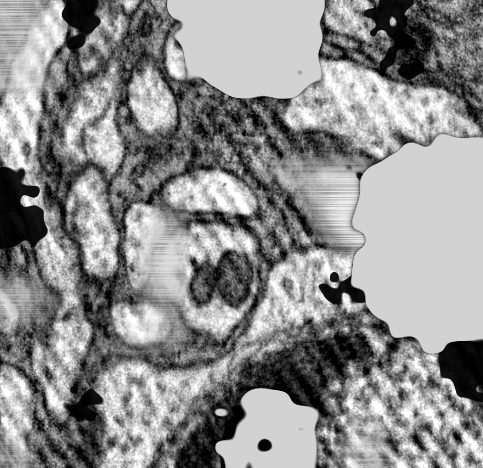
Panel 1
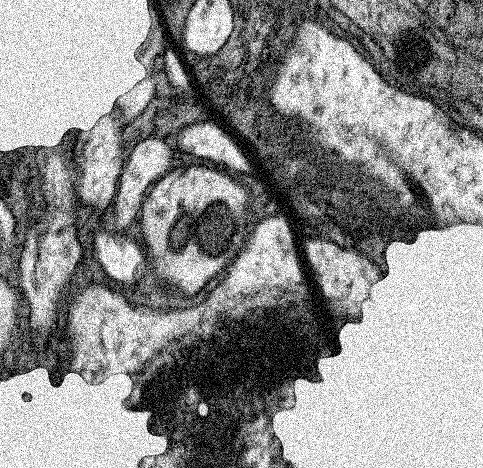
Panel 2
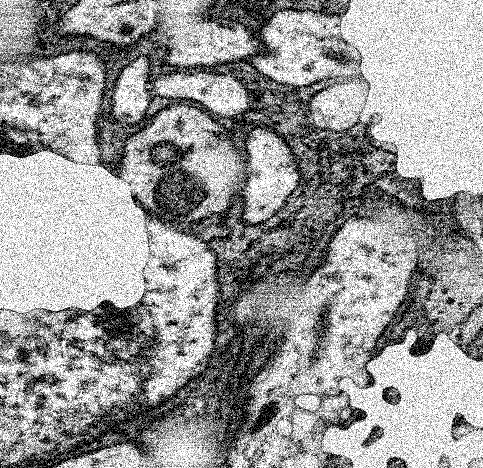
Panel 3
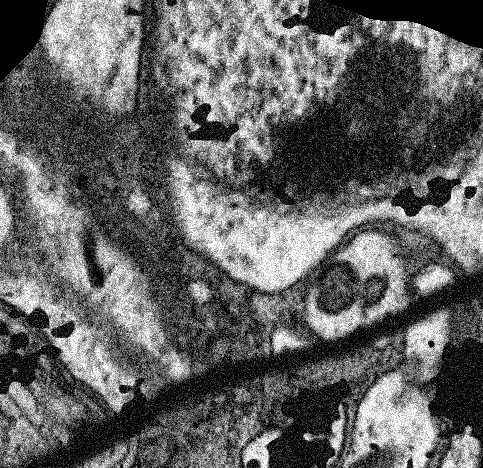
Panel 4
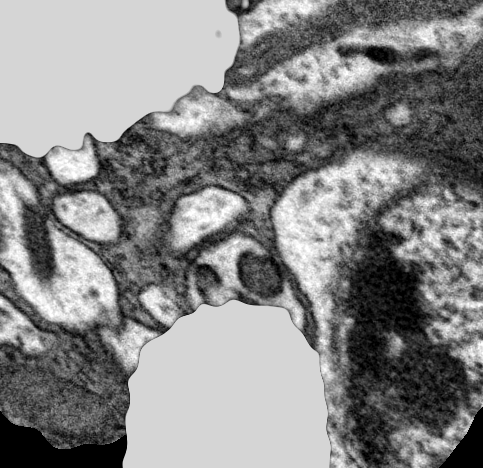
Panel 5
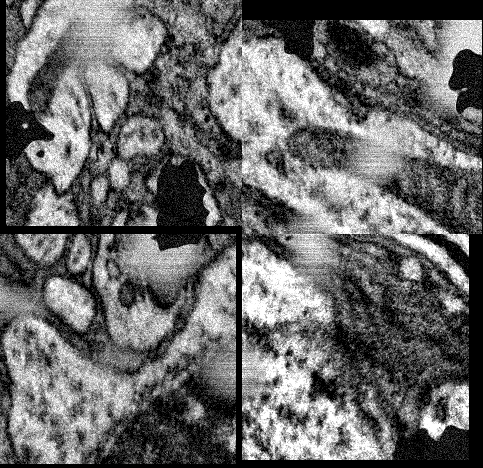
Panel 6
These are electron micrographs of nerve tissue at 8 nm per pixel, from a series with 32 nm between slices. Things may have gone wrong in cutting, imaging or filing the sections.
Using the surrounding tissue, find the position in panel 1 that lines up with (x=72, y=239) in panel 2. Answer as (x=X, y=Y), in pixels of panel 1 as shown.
(x=81, y=320)

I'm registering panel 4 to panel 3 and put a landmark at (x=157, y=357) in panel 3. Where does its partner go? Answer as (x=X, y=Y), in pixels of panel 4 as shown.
(x=204, y=190)

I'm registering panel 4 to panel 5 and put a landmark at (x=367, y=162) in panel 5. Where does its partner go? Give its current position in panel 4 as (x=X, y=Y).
(x=195, y=218)

